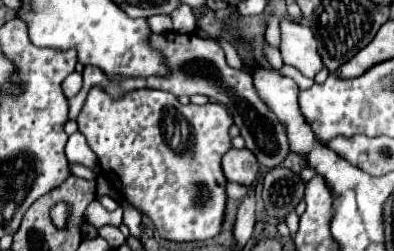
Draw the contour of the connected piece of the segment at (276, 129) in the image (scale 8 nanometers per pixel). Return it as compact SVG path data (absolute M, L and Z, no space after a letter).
M165 32L165 34L155 34L151 36L153 46L161 48L167 56L167 62L173 70L171 78L129 78L125 80L121 86L115 86L115 82L107 82L105 74L99 68L85 68L83 72L83 88L81 92L69 100L69 118L77 120L83 104L85 104L85 96L89 94L89 90L93 86L97 88L115 88L121 92L133 92L139 88L155 88L155 90L165 90L171 92L175 96L193 96L193 94L203 94L207 98L211 98L213 102L221 102L229 106L229 112L233 112L235 124L241 130L241 136L245 138L247 148L257 156L259 164L267 166L267 168L275 168L279 164L283 164L283 160L291 154L289 148L289 140L285 136L285 126L277 120L277 116L273 114L273 110L257 96L257 90L253 90L253 78L243 72L243 70L235 70L227 64L225 60L225 52L219 46L219 42L215 38L199 38L195 34L177 34L177 32Z

